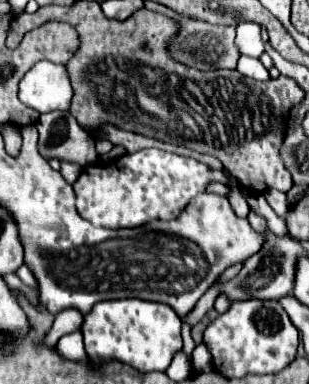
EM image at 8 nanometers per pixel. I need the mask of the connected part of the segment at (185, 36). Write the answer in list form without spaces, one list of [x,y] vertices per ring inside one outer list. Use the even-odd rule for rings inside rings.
[[[181,17],[181,25],[183,31],[179,31],[177,37],[171,39],[171,53],[173,57],[177,57],[179,61],[191,65],[191,67],[199,67],[199,69],[235,69],[237,59],[241,57],[237,45],[235,45],[235,27],[219,27],[219,25],[209,25],[191,17]]]

